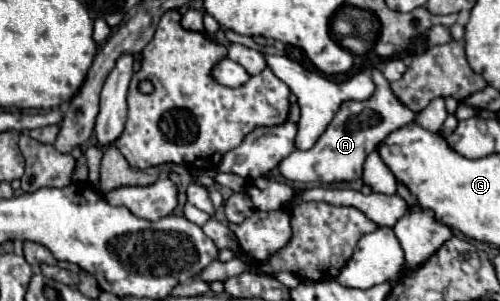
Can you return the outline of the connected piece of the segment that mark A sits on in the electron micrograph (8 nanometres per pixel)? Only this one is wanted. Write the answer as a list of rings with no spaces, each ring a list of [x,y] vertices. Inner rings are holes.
[[[380,69],[372,71],[372,79],[376,85],[376,91],[370,99],[364,101],[346,101],[332,123],[328,125],[326,133],[318,139],[318,143],[308,151],[292,151],[282,163],[280,173],[290,181],[320,181],[320,183],[334,183],[334,181],[352,181],[362,177],[362,165],[366,157],[376,151],[378,143],[386,139],[392,131],[396,131],[402,125],[408,125],[414,121],[416,113],[412,113],[406,105],[400,103],[400,99],[392,93],[390,83],[384,79]]]

